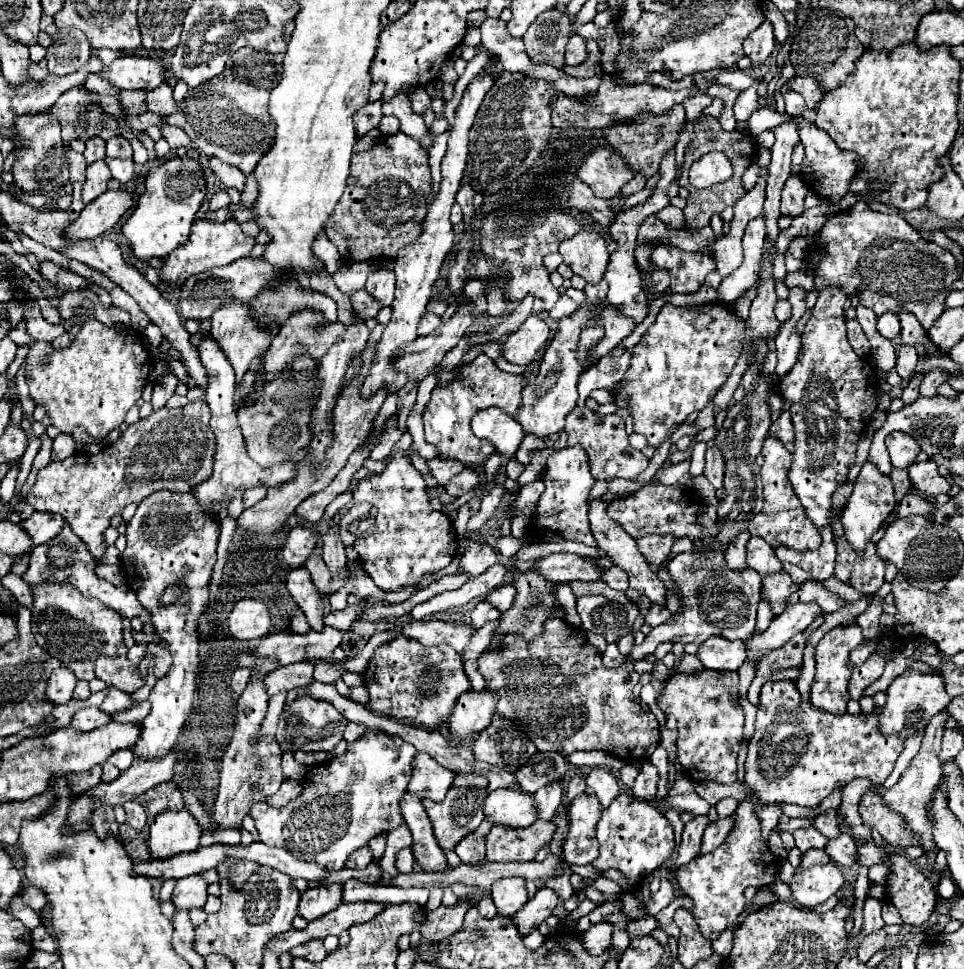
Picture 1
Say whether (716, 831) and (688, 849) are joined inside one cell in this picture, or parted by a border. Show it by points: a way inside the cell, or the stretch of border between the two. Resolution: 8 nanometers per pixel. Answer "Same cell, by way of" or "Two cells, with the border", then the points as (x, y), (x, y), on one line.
Two cells, with the border (700, 855), (700, 845), (702, 845), (702, 837), (705, 828), (707, 828), (707, 826), (710, 823)

